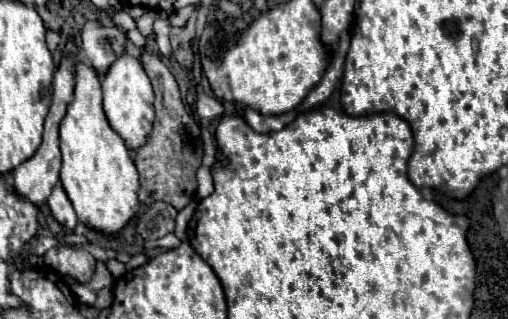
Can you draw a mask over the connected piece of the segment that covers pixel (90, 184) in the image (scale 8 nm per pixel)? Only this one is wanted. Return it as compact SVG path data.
M84 63L76 65L74 101L68 105L68 111L60 123L60 153L60 183L74 205L78 221L88 229L98 229L104 235L118 235L140 211L140 177L122 137L112 131L102 111L100 79L96 71Z

